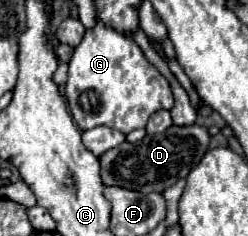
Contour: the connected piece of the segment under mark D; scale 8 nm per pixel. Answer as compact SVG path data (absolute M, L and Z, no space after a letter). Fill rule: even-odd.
M201 125L169 127L157 135L145 135L137 143L121 143L99 157L101 181L107 187L123 187L139 193L163 193L177 179L187 177L189 171L201 161L209 145L209 133Z

